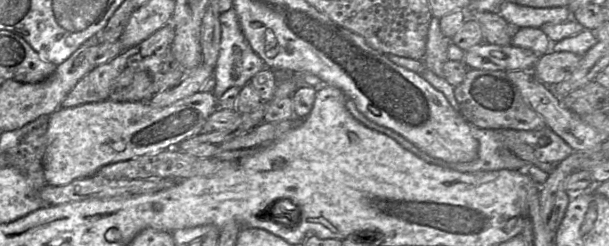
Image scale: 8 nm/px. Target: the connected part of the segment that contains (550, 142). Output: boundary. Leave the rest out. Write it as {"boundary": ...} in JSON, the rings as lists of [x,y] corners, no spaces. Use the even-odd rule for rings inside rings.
{"boundary":[[[346,100],[346,108],[351,113],[351,115],[364,126],[387,135],[391,139],[398,142],[406,150],[412,152],[422,160],[433,165],[450,168],[462,173],[496,171],[502,169],[526,170],[526,172],[537,184],[542,185],[547,181],[550,173],[541,170],[536,164],[538,162],[547,162],[556,165],[575,152],[571,146],[569,146],[562,138],[560,138],[547,126],[539,130],[481,129],[471,126],[471,133],[479,143],[477,158],[471,162],[450,163],[428,155],[393,130],[380,126],[367,119],[358,111],[352,100]]]}

